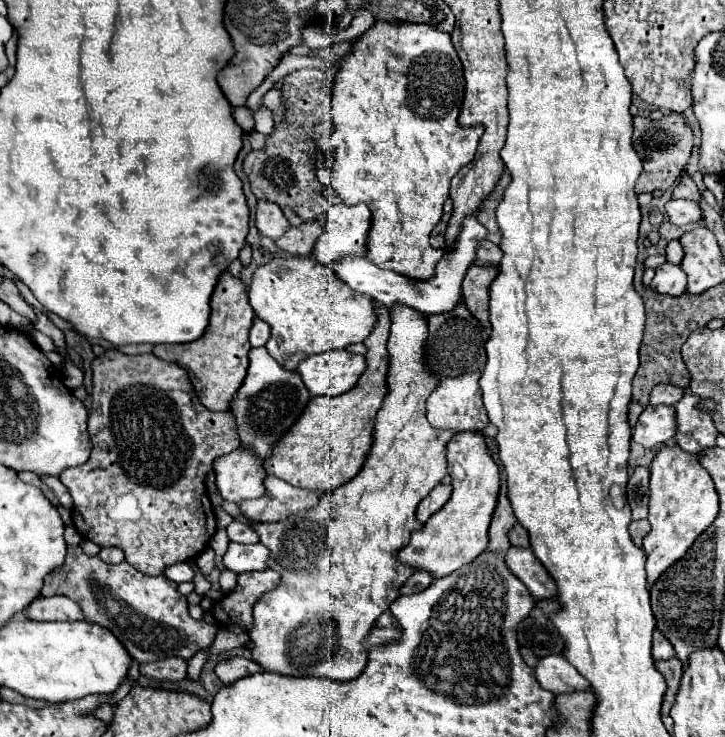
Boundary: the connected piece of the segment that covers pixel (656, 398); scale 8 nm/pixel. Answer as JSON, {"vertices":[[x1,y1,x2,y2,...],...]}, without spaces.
{"vertices":[[658,384,658,386,654,386,654,390,650,392,650,406,658,406,658,404,672,406,672,404,676,404,680,398,682,398,682,390,680,390,680,388,670,386,670,384]]}

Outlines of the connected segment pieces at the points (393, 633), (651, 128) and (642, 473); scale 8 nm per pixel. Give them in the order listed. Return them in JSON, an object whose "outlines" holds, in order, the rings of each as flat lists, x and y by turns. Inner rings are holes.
{"outlines":[[[386,610,378,624,372,628,370,632,370,638,366,640,366,648,372,648,372,646,386,646,386,644,392,644,392,642,398,642,402,638,402,630,396,628,396,622,394,622,394,616,390,614,390,610]],[[670,114,670,116,660,118,658,122,654,122,650,118,634,116,632,146,644,164,644,172,640,174,640,178,636,182,636,194,668,190,676,184,680,170,686,166,686,162,690,158,690,152,694,146,694,136,690,132,690,128,686,126,686,120,682,114]],[[638,466,634,474,628,478,626,486,628,504,632,508,632,520,646,518,648,512,648,468]]]}

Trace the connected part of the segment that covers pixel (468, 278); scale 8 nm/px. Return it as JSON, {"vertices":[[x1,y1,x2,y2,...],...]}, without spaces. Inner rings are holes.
{"vertices":[[472,264,468,268,468,272,464,276,464,284,462,284,464,304,486,328,490,326,490,320,488,320,488,316,490,316,490,310,488,310,490,282,494,282,496,276,498,276,498,268]]}

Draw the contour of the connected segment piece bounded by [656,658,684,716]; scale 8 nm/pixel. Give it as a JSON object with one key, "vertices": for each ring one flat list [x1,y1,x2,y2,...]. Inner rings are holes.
{"vertices":[[670,658,666,662,656,662,656,668,664,674,666,682,668,682,668,692,664,696,664,704,662,704,662,716,670,714,670,708,676,702,676,694,678,694,678,686,682,680,682,662,678,658]]}

